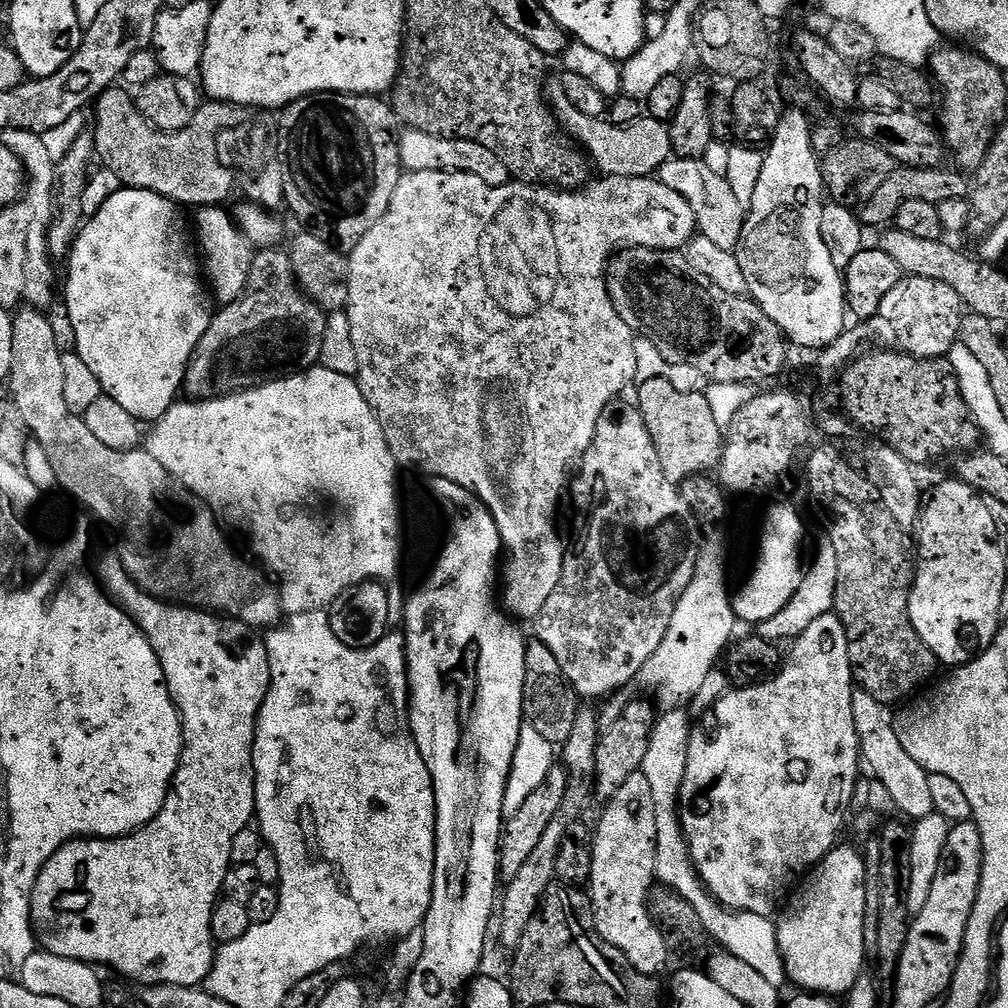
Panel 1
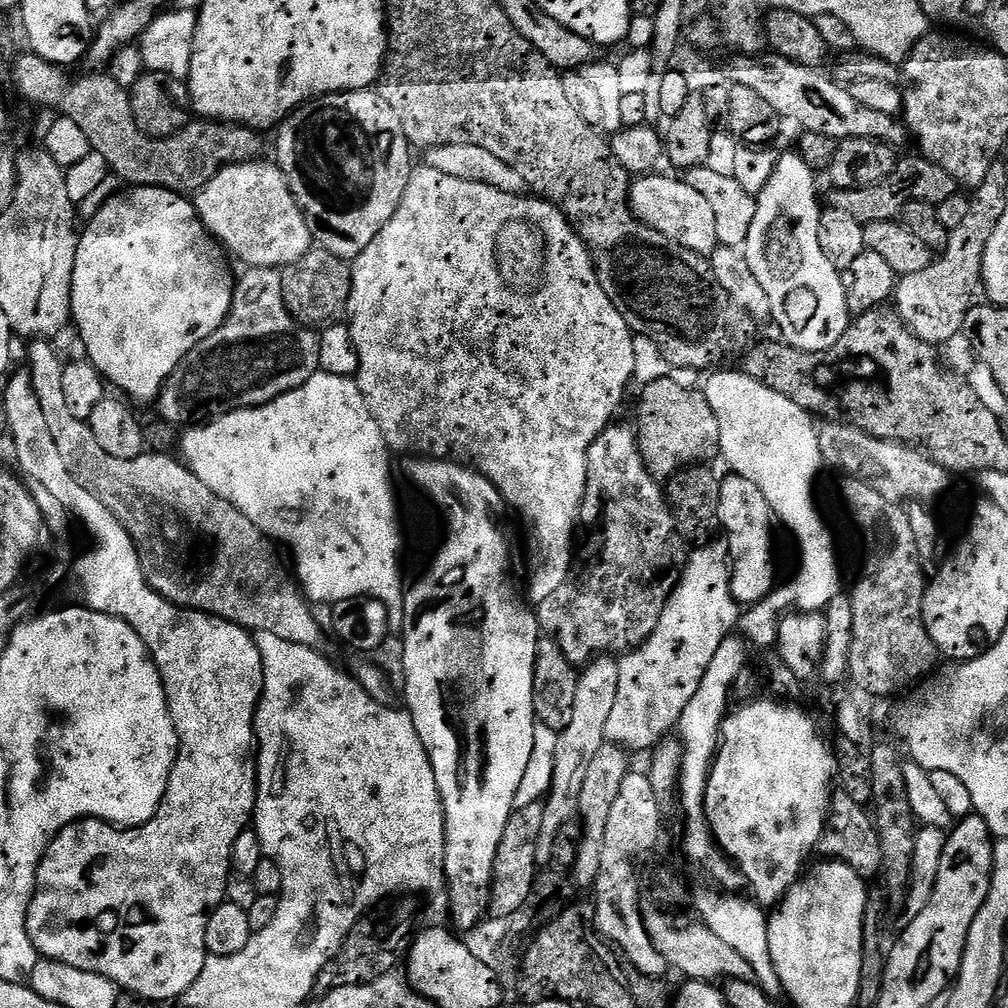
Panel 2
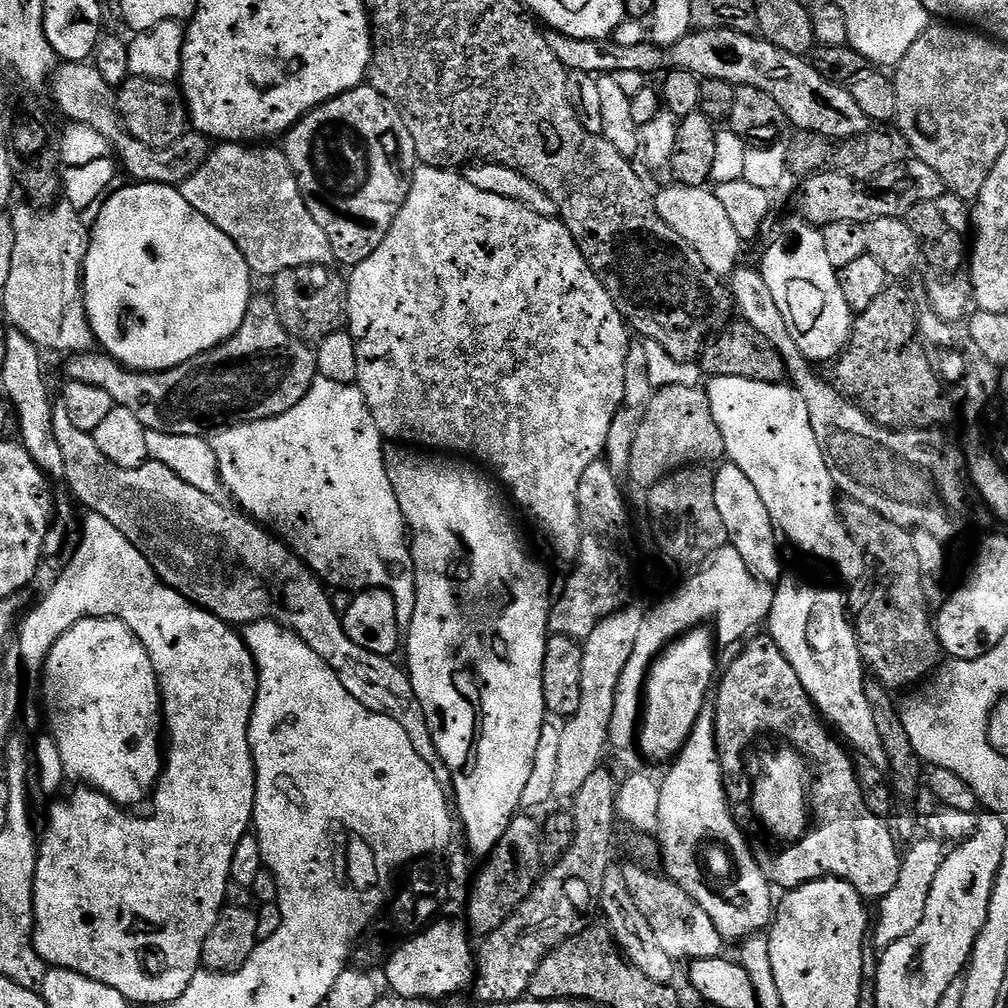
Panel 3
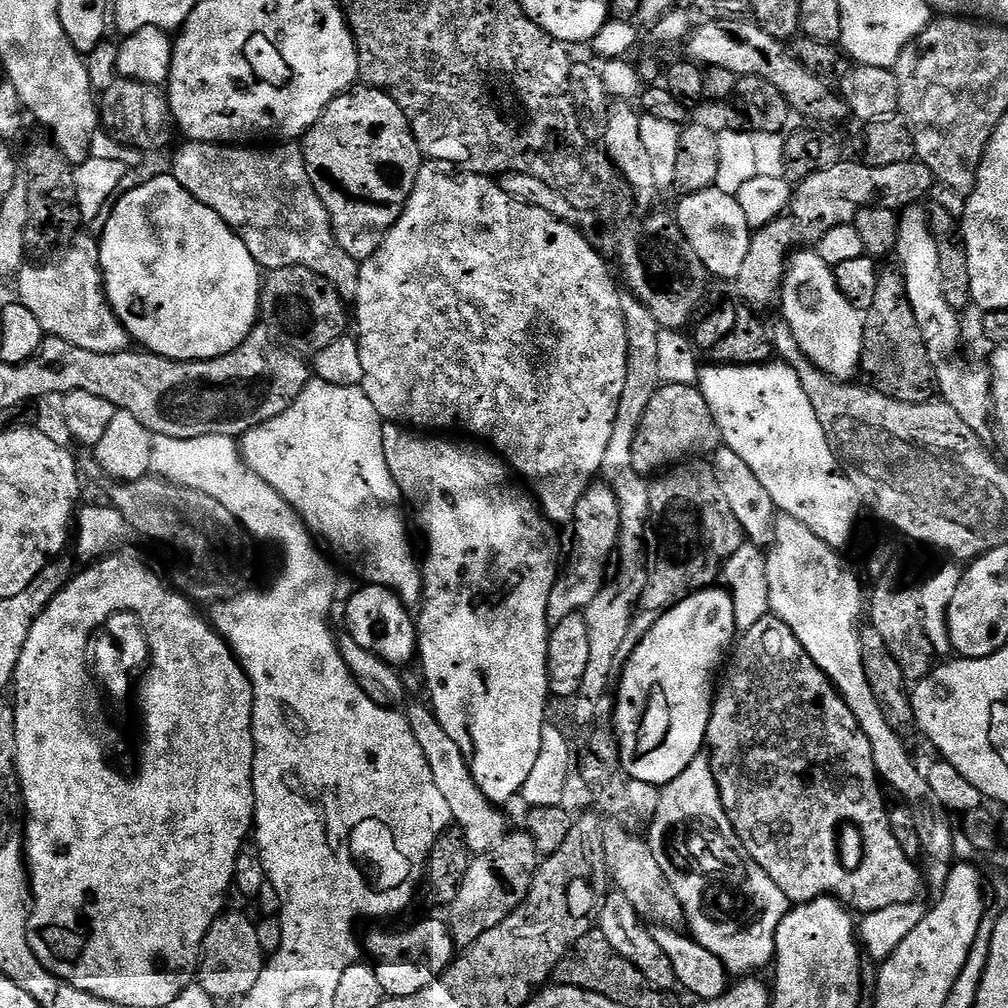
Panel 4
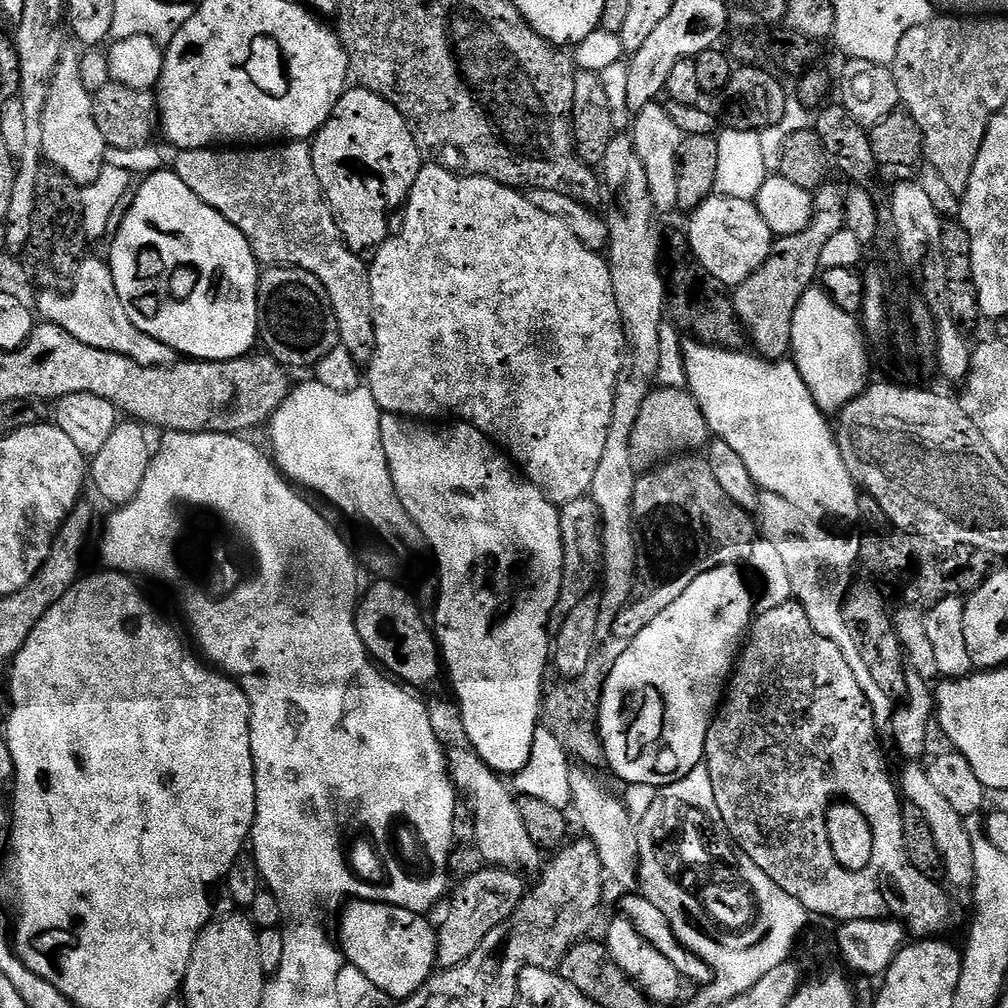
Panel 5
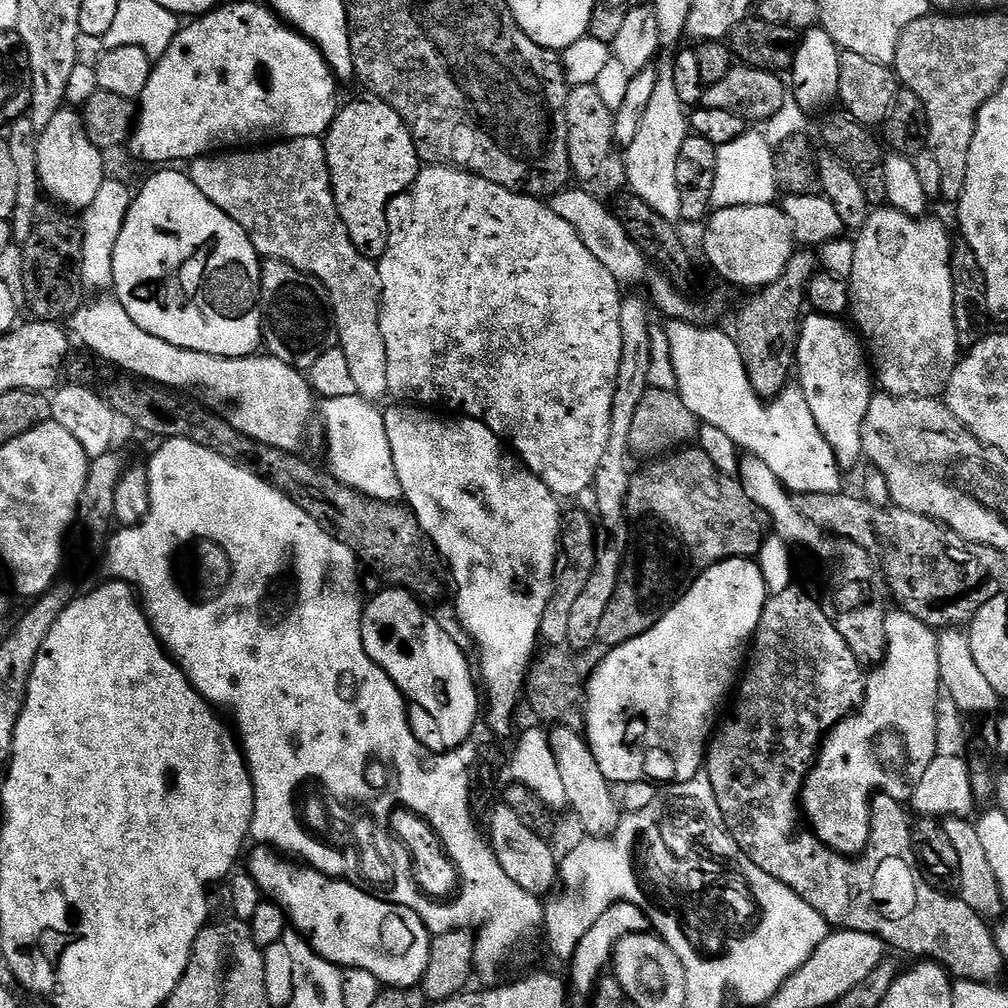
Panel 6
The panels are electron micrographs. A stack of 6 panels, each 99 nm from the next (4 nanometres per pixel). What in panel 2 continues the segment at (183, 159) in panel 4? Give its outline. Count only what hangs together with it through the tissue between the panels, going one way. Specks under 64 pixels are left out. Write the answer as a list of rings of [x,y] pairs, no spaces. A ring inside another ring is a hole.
[[[264,159],[228,164],[218,170],[203,190],[195,193],[194,203],[208,233],[244,266],[283,270],[311,252],[314,241],[280,165]]]

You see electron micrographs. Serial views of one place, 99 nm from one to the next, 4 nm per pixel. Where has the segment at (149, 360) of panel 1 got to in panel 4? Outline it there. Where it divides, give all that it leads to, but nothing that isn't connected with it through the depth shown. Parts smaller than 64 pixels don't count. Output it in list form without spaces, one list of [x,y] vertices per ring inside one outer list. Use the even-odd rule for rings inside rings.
[[[170,174],[156,176],[137,188],[132,188],[124,197],[111,205],[107,213],[108,221],[104,224],[104,233],[99,233],[100,241],[100,272],[104,275],[104,295],[108,297],[108,306],[116,315],[125,331],[133,341],[136,340],[141,349],[153,352],[156,356],[164,356],[167,360],[213,360],[222,354],[230,354],[246,339],[252,329],[257,327],[260,314],[260,289],[262,287],[262,269],[256,259],[246,250],[246,242],[238,238],[238,234],[210,206],[198,202],[198,198],[191,196],[179,182]]]

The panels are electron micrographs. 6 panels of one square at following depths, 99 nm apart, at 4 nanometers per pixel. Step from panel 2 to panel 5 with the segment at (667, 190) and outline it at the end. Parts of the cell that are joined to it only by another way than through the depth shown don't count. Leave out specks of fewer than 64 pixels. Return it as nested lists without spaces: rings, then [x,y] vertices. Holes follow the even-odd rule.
[[[714,194],[697,206],[689,220],[692,221],[686,231],[686,244],[696,255],[693,256],[695,263],[722,285],[746,282],[746,278],[758,271],[772,253],[772,231],[753,201]]]

